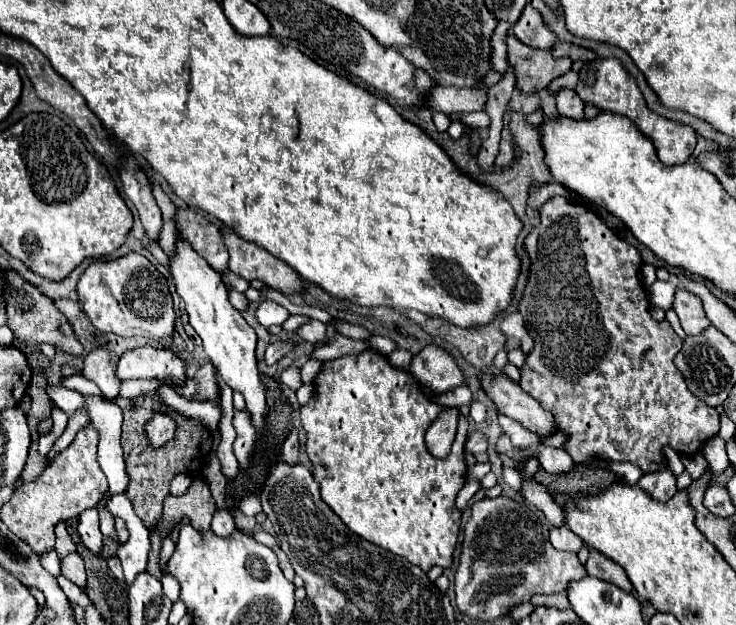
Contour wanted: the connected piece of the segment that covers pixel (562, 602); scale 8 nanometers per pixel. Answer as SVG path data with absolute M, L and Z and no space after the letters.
M566 592L562 594L552 594L552 596L534 596L532 598L532 604L536 606L556 606L556 608L570 608L570 602L568 602L568 596Z

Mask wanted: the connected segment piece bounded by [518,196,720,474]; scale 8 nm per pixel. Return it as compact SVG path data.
M552 196L548 198L542 208L540 208L540 224L534 226L530 230L530 234L524 240L524 248L530 256L530 274L528 274L528 282L526 288L522 292L522 298L518 302L518 312L522 314L524 322L526 322L526 330L534 340L534 348L526 354L526 364L520 368L520 388L530 394L532 398L536 398L540 402L542 408L546 408L548 412L552 412L554 422L558 426L560 432L566 434L566 444L564 450L572 456L574 464L580 464L592 456L602 456L610 462L630 462L636 464L642 474L650 474L650 472L660 472L664 468L668 468L666 456L664 456L664 448L670 446L674 448L680 456L692 456L698 454L704 444L718 434L720 430L720 414L716 408L704 404L700 398L696 398L688 388L686 382L682 378L682 374L678 372L678 368L674 366L674 356L678 354L678 350L682 348L682 340L680 336L670 328L668 322L656 322L650 316L650 302L648 302L648 294L646 288L640 282L640 268L642 268L642 256L640 252L620 240L592 210L564 198L564 196Z

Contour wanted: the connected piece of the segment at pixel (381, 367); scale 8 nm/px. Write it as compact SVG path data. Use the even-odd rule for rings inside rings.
M374 350L326 362L324 370L316 378L316 398L300 410L302 426L308 436L306 452L314 464L312 474L320 484L324 502L328 502L328 506L352 532L406 558L424 572L428 572L434 564L450 568L454 562L454 548L462 518L462 512L454 502L468 474L464 460L468 420L464 414L458 414L456 438L446 458L434 458L424 444L428 426L442 410L444 406L426 398L420 382L412 374L394 368L384 354Z

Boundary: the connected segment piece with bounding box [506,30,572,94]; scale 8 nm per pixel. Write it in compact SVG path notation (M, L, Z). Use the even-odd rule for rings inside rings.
M510 30L506 34L508 64L516 74L516 88L524 94L540 92L554 78L566 74L572 66L570 58L554 58L546 50L534 50L522 44Z

